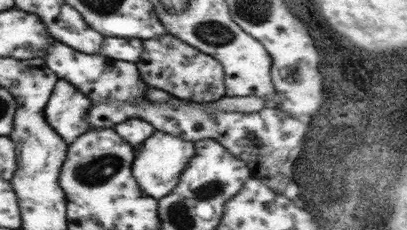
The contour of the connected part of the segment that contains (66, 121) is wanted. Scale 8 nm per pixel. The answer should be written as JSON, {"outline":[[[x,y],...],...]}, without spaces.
{"outline":[[[60,79],[53,88],[43,114],[49,126],[59,133],[67,144],[85,134],[91,124],[85,122],[85,116],[91,108],[91,100],[81,94],[69,82]]]}

